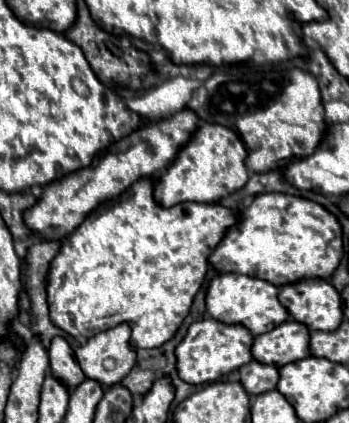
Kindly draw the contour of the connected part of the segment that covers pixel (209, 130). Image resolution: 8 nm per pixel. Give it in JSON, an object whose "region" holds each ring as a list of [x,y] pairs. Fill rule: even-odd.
{"region":[[[202,123],[192,141],[180,149],[178,159],[158,177],[154,197],[162,207],[172,207],[184,201],[216,203],[246,185],[248,169],[244,165],[244,157],[248,157],[248,151],[234,129]]]}

